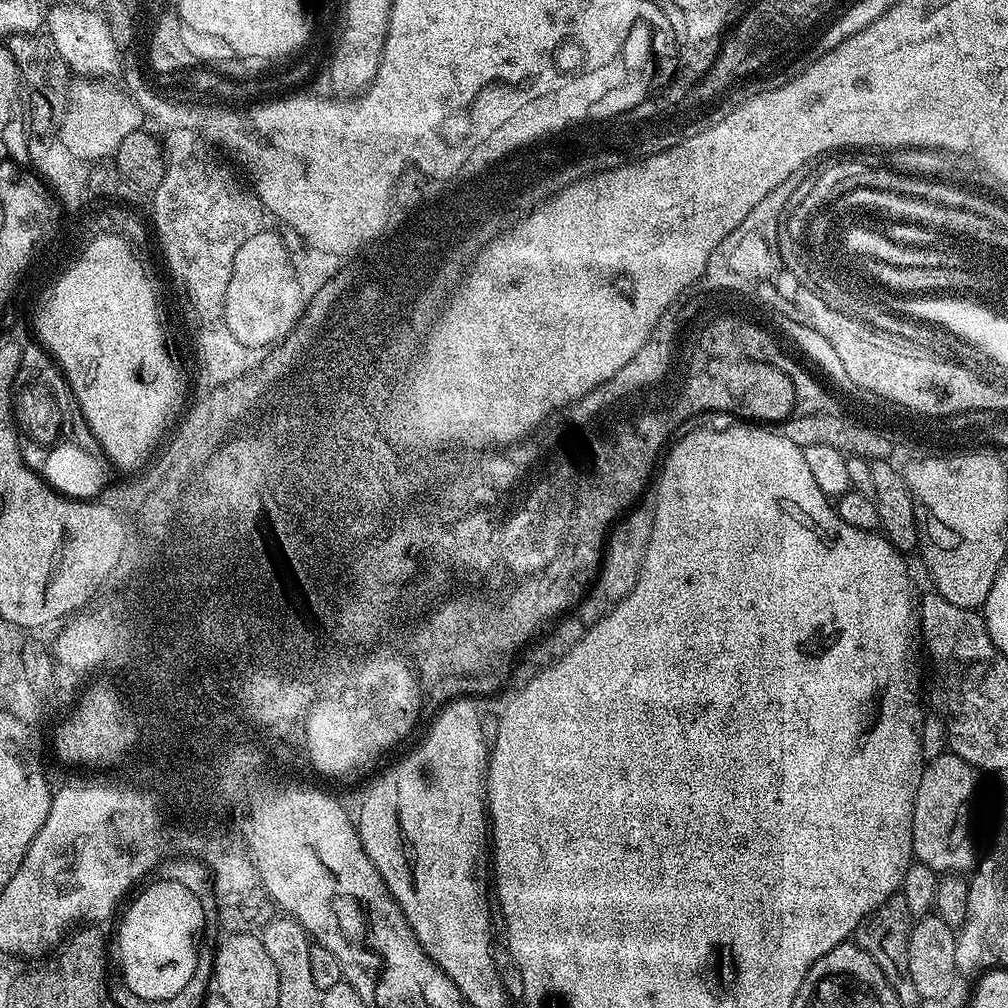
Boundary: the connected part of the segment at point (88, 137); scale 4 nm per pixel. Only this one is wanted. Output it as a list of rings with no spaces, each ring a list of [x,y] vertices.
[[[79,78],[68,85],[72,91],[72,108],[68,108],[68,120],[64,120],[64,144],[76,152],[76,156],[104,156],[112,152],[125,132],[130,132],[139,120],[137,110],[112,88],[99,84],[84,84]]]

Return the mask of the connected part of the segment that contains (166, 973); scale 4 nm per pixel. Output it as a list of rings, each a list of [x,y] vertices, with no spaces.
[[[153,879],[149,888],[137,894],[128,907],[132,912],[124,912],[119,923],[124,926],[124,954],[118,958],[118,965],[124,975],[122,981],[126,987],[144,999],[170,999],[190,981],[195,972],[197,948],[201,946],[204,931],[204,912],[198,898],[180,882]]]

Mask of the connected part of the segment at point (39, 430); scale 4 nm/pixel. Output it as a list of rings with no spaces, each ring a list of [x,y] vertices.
[[[25,347],[20,369],[14,378],[12,418],[16,422],[17,429],[31,443],[55,444],[65,435],[64,423],[72,416],[74,397],[72,387],[68,385],[67,378],[60,371],[60,365],[47,351],[36,348]]]

